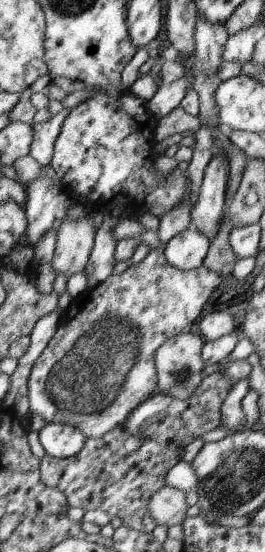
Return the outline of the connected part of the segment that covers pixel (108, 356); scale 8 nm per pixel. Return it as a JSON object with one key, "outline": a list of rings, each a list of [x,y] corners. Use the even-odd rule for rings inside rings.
{"outline":[[[149,250],[141,261],[135,265],[128,266],[120,275],[110,274],[102,283],[96,285],[96,287],[85,289],[82,293],[78,294],[78,296],[71,298],[65,312],[59,316],[59,324],[57,325],[56,331],[52,334],[52,339],[46,343],[40,355],[38,355],[32,364],[32,369],[28,376],[26,392],[31,413],[37,413],[45,422],[64,423],[78,427],[82,435],[86,438],[99,438],[102,434],[112,429],[112,427],[120,425],[120,423],[124,421],[124,417],[126,417],[138,403],[146,401],[152,394],[152,391],[154,391],[154,387],[156,387],[157,375],[153,358],[156,349],[158,349],[166,339],[178,335],[186,325],[194,323],[194,319],[200,315],[200,311],[202,311],[206,299],[210,297],[210,293],[214,291],[221,279],[222,277],[219,274],[210,271],[210,269],[206,269],[203,264],[191,270],[181,270],[172,267],[166,259],[164,259],[162,252]]]}

